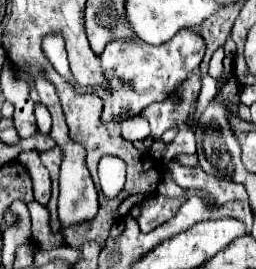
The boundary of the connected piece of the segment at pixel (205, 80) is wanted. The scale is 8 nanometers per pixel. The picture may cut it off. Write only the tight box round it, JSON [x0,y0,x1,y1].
[192,74,219,132]

